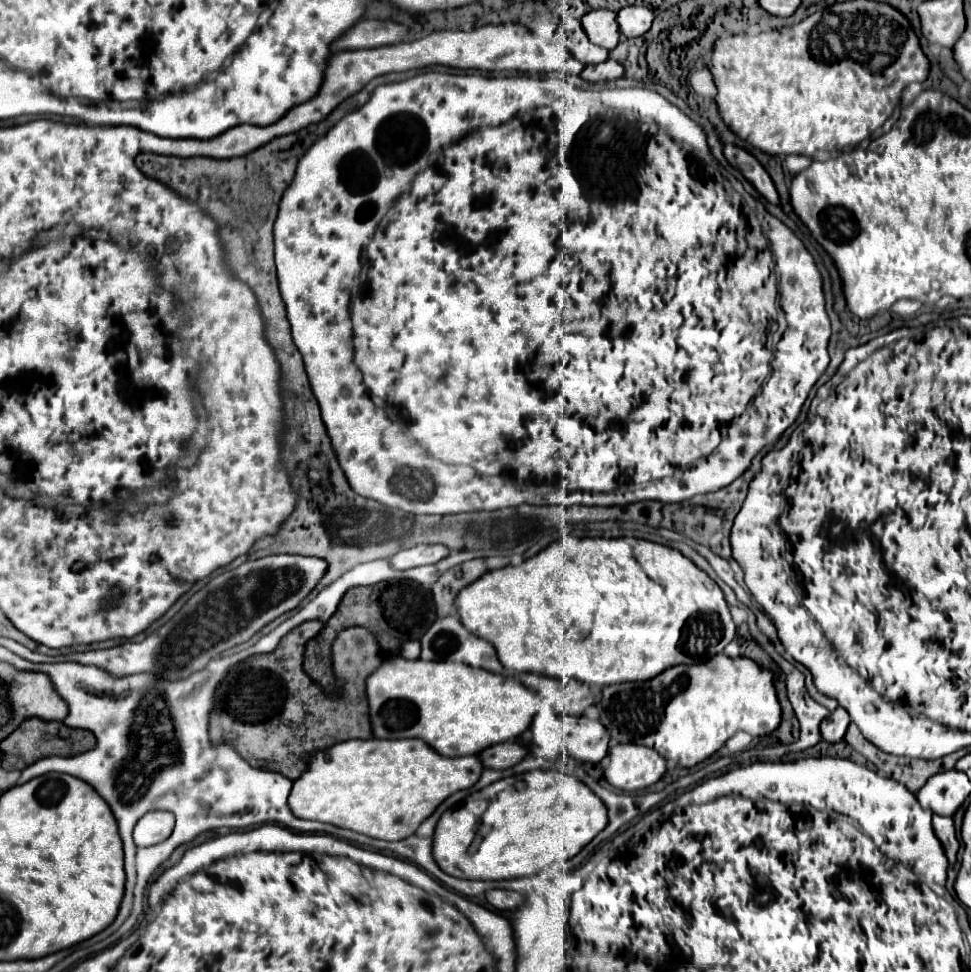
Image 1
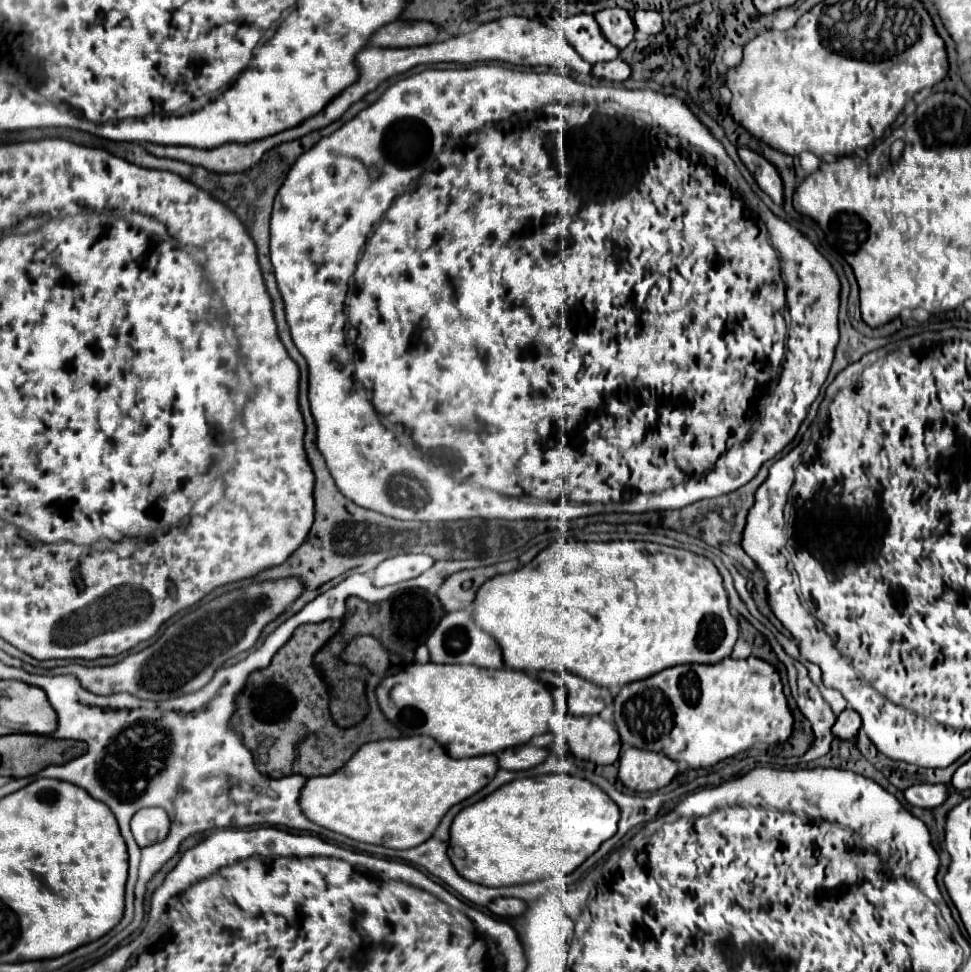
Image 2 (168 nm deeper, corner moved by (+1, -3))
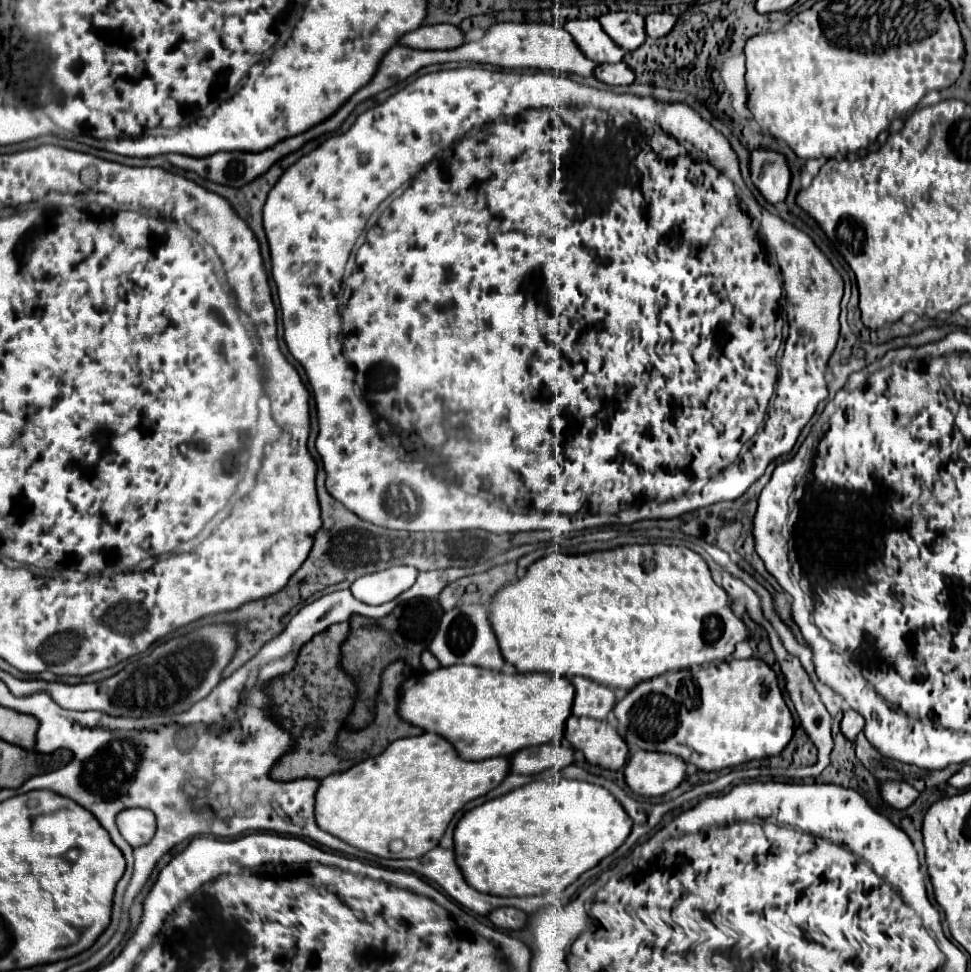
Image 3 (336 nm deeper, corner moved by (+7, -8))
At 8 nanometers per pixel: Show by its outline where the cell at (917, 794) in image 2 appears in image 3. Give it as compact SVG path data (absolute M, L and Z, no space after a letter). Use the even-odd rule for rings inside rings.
M882 781L880 783L880 797L894 809L906 809L918 797L918 791L904 783L904 781Z

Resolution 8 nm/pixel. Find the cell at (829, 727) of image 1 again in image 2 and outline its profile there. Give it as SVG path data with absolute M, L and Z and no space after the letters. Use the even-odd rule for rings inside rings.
M846 708L846 710L836 718L836 724L832 726L832 734L834 734L836 738L840 738L840 740L854 738L860 726L862 726L860 716L858 716L852 708Z

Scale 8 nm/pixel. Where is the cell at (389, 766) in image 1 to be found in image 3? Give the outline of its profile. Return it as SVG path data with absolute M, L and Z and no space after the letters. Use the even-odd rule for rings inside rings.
M422 733L418 737L398 739L390 743L382 755L370 757L350 767L348 771L332 773L330 777L322 779L320 789L316 793L316 821L324 831L376 857L388 857L388 859L422 857L430 849L438 847L454 813L462 809L468 801L482 797L494 787L498 787L508 775L508 771L510 771L508 757L464 761L454 749L454 745L436 733Z

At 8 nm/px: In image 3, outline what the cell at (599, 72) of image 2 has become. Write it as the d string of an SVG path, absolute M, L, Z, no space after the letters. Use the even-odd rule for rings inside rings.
M604 63L604 65L598 65L596 71L594 71L596 79L608 83L608 85L630 85L634 83L634 71L626 65L626 63Z

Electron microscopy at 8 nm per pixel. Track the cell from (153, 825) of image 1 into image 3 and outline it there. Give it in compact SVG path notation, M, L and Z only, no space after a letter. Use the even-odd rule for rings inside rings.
M134 807L134 809L124 809L116 817L116 825L120 835L132 845L140 847L146 845L154 833L156 833L156 817L152 811Z

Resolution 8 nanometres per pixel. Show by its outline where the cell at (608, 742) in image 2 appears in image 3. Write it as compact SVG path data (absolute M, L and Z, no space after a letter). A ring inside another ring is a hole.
M570 717L566 725L566 739L594 765L614 771L626 765L628 745L606 721L590 717Z

